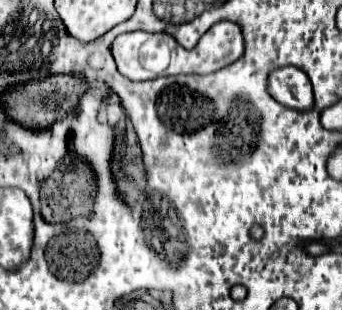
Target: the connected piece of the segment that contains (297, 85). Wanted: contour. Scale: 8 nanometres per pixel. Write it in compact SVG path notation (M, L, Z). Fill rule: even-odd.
M281 67L269 75L269 93L285 107L313 109L313 90L308 76L295 67Z

